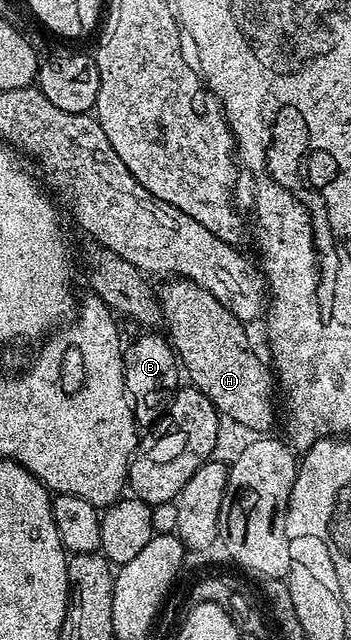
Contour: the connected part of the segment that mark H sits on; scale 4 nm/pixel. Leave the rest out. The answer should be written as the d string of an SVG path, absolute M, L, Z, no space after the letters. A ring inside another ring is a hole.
M169 279L159 287L158 297L163 308L164 326L169 342L176 351L177 359L183 368L187 381L198 388L212 403L221 415L252 430L254 434L266 434L275 420L273 392L276 392L276 378L261 358L249 347L250 340L245 323L236 316L206 289L188 279Z

